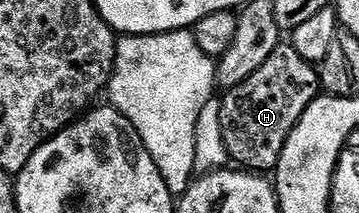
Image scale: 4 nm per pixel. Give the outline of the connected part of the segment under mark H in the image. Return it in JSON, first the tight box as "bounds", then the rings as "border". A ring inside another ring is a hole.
{"bounds":[221,43,320,171],"border":[[[291,43],[281,44],[251,79],[224,94],[221,126],[230,158],[249,171],[276,170],[291,131],[295,131],[309,104],[318,97],[320,85],[318,66],[303,59]]]}

